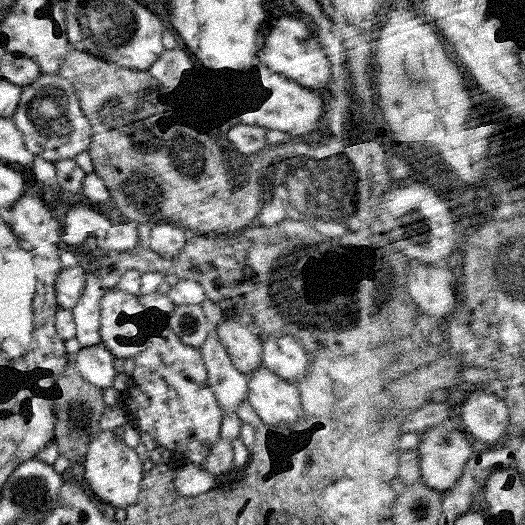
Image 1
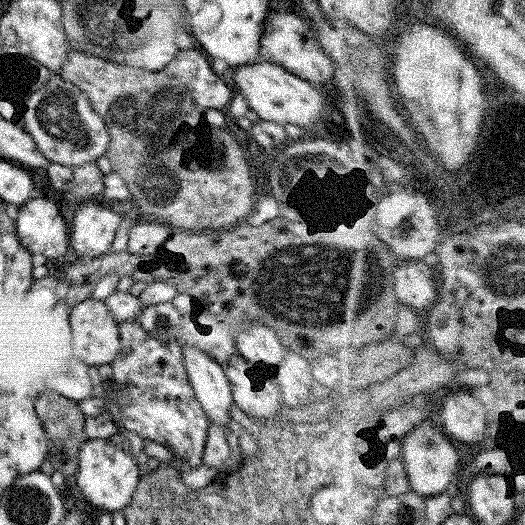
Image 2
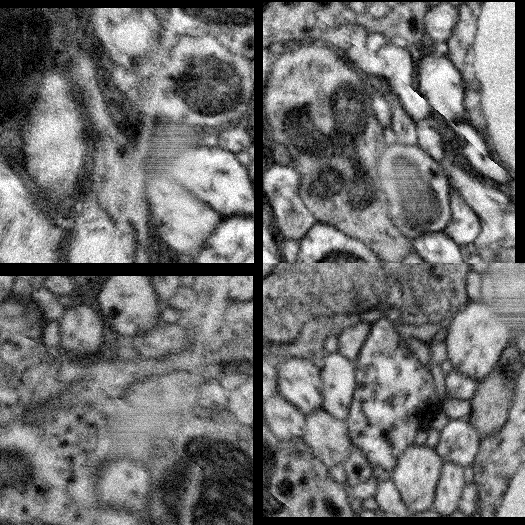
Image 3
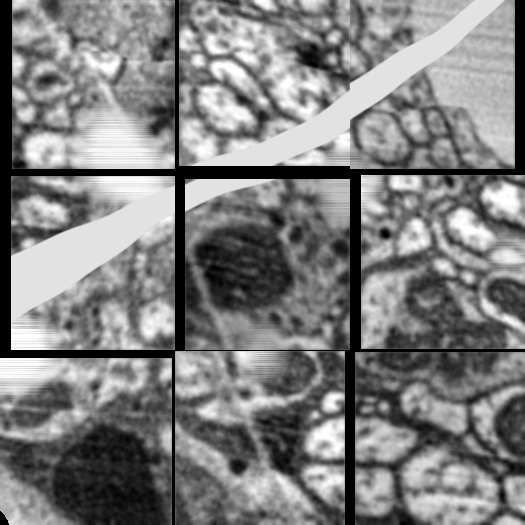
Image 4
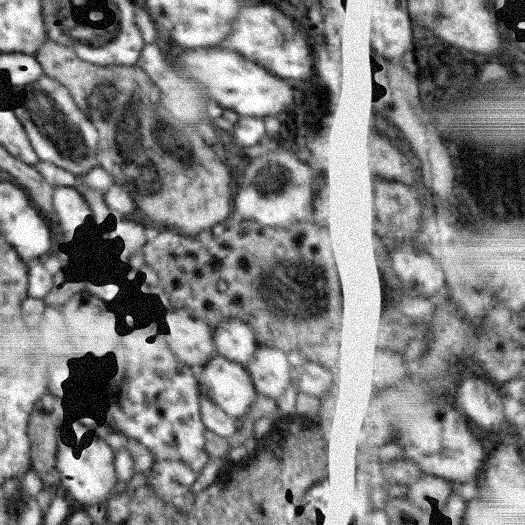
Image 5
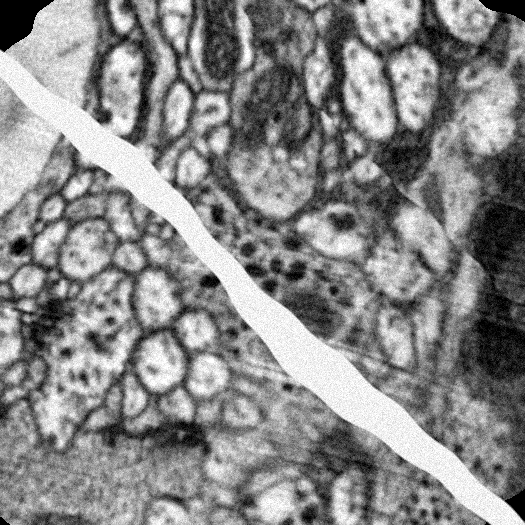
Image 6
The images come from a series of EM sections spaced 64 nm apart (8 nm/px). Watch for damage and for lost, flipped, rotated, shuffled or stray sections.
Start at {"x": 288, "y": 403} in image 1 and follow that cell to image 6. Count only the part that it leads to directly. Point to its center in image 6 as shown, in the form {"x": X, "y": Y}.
{"x": 161, "y": 364}

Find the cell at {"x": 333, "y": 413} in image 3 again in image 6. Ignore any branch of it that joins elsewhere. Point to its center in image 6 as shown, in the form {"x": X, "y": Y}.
{"x": 136, "y": 400}

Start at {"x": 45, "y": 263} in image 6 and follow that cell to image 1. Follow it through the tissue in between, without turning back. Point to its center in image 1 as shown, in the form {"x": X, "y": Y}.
{"x": 87, "y": 314}

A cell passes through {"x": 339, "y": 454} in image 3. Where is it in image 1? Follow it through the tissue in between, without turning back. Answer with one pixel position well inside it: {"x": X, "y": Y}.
{"x": 246, "y": 349}

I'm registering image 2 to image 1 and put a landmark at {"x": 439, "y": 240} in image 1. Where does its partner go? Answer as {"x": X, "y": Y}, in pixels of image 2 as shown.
{"x": 427, "y": 243}

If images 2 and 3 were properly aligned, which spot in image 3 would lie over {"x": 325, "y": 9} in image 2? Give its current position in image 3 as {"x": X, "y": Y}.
{"x": 130, "y": 243}

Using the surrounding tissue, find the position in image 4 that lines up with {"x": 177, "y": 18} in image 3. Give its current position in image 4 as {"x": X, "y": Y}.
{"x": 222, "y": 323}

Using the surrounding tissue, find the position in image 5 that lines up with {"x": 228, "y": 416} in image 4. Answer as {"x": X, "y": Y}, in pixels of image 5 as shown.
{"x": 381, "y": 154}

